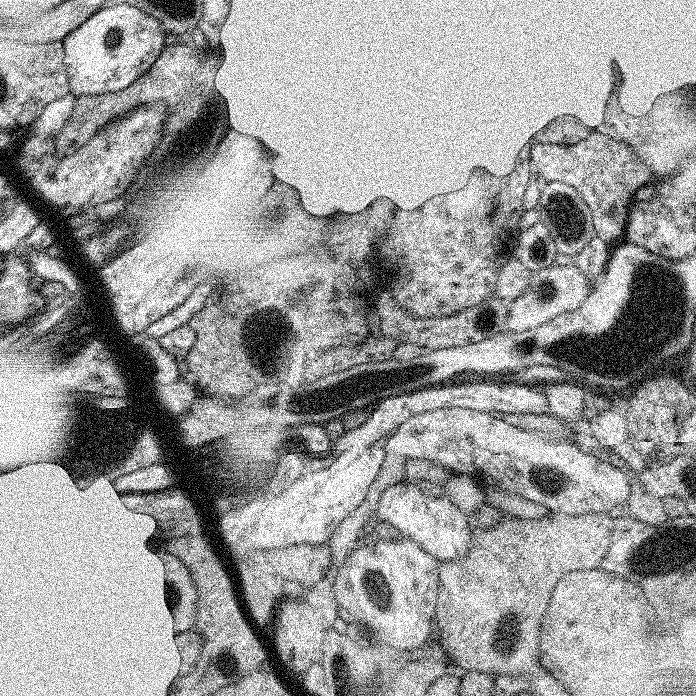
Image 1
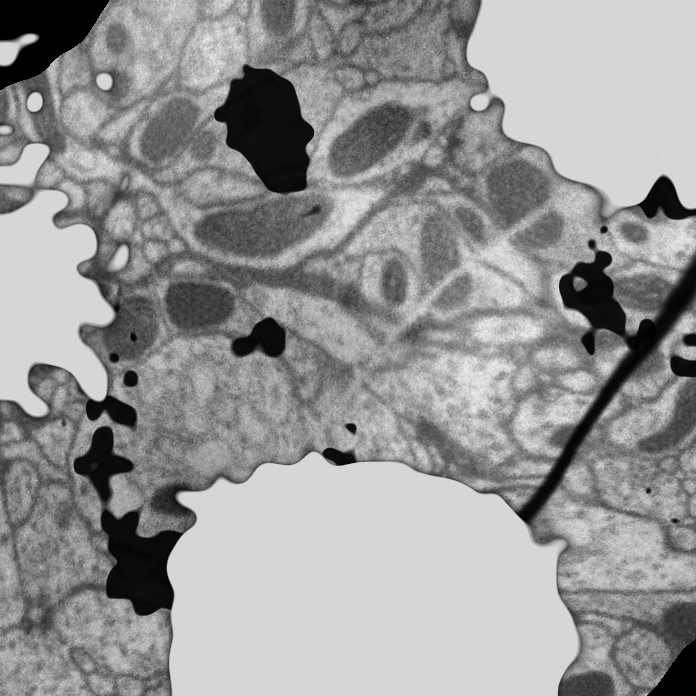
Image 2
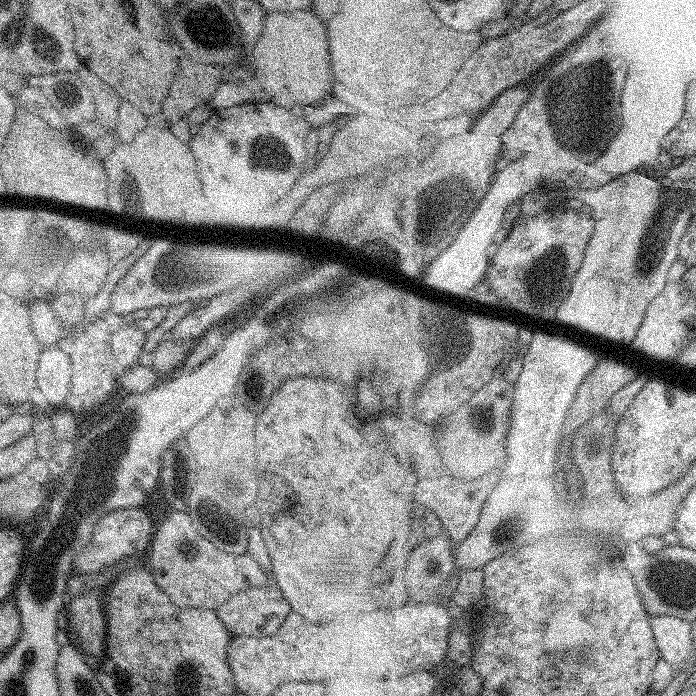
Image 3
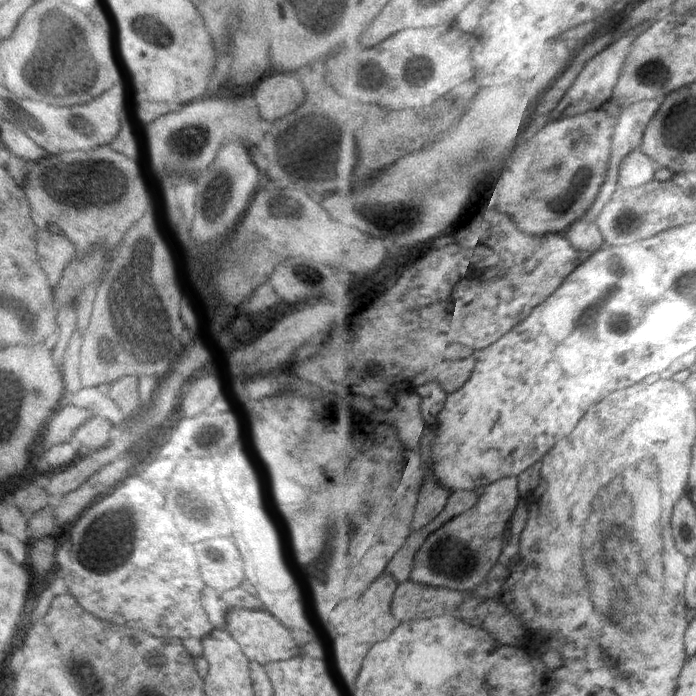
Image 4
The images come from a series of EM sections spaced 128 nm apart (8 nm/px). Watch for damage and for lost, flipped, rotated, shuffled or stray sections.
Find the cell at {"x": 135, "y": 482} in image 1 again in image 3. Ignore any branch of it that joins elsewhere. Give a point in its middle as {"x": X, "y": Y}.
{"x": 503, "y": 115}

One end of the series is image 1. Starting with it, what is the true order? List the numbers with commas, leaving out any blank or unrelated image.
1, 3, 2, 4

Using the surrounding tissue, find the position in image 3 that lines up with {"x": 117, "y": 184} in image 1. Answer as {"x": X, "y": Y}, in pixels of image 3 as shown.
{"x": 649, "y": 399}

